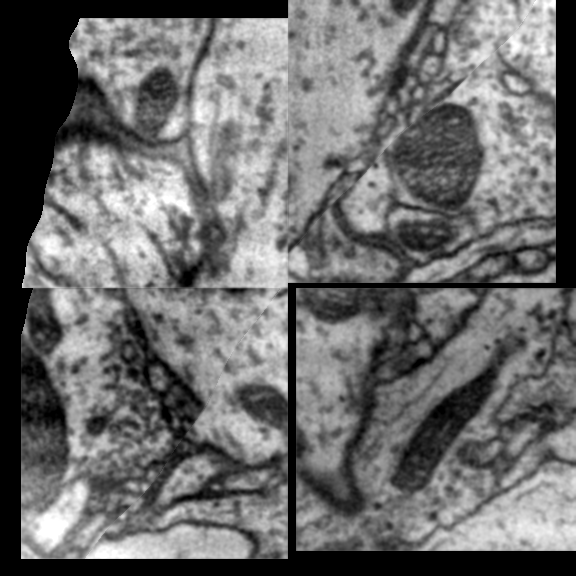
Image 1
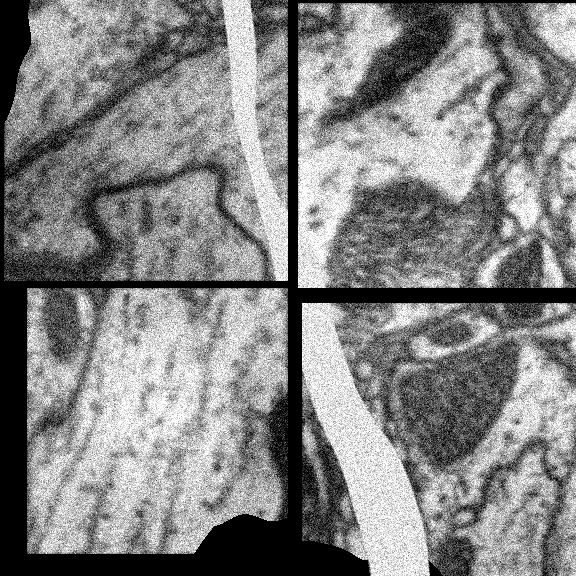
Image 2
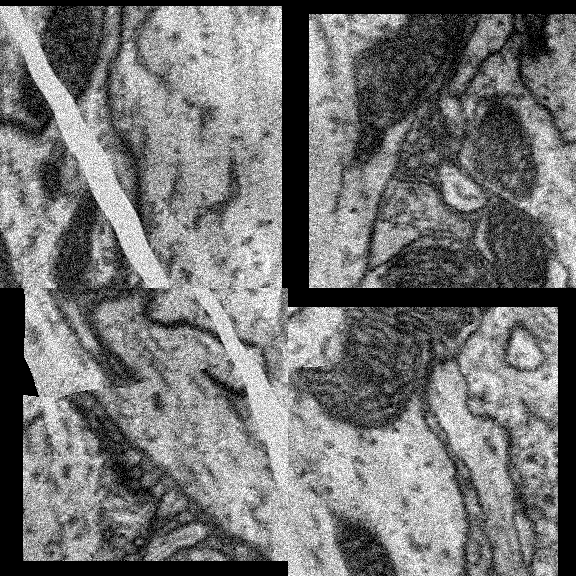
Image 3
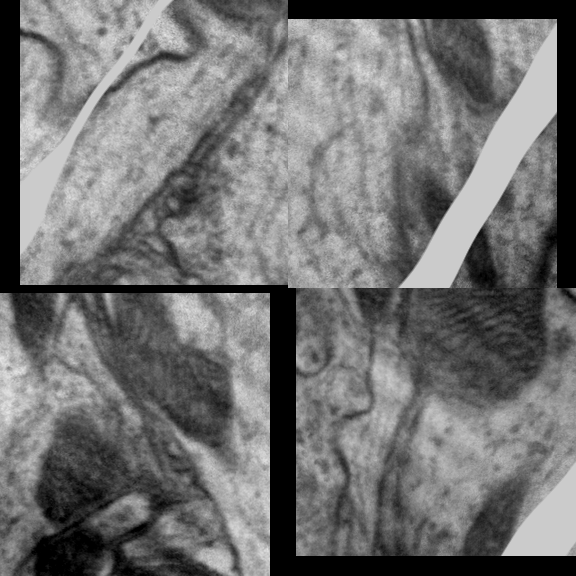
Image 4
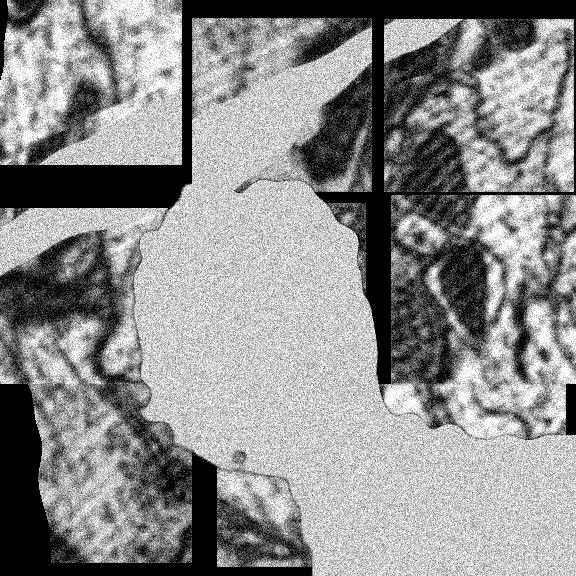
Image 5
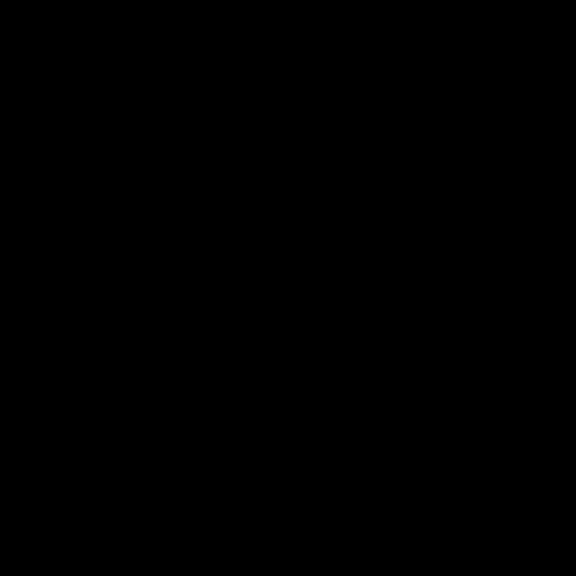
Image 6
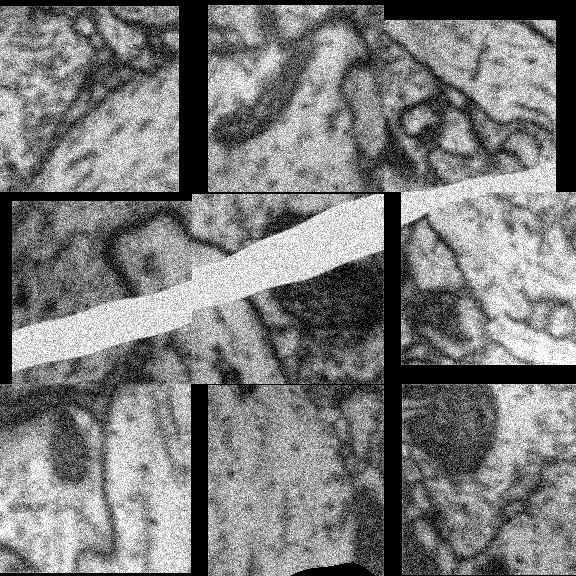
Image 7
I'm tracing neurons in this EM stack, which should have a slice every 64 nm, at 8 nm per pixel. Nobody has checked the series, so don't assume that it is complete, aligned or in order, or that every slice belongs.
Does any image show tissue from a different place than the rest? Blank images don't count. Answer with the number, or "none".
none

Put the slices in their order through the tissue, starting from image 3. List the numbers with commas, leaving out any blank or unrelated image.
3, 4, 5, 2, 7, 1

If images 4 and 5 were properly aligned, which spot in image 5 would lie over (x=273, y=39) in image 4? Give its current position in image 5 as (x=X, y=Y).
(x=20, y=360)

